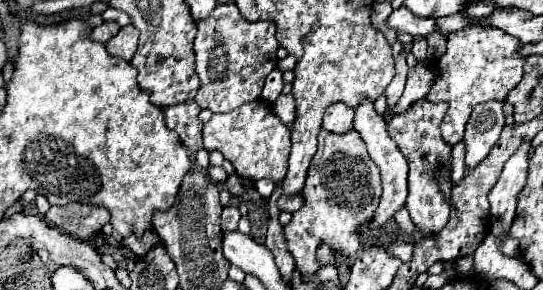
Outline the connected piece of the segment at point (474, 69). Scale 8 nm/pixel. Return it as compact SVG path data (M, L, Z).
M466 27L458 33L450 33L448 51L438 59L434 73L434 85L426 99L430 101L446 101L450 103L450 111L440 123L442 137L446 143L456 145L464 137L464 129L470 117L470 111L484 101L490 99L506 99L508 91L518 85L522 79L522 65L524 59L518 55L518 39L506 35L498 29L484 29L484 27Z

